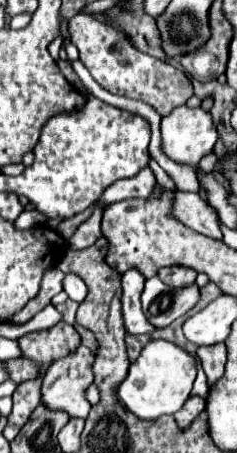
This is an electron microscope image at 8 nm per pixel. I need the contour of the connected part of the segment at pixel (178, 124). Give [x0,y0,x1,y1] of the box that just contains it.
[161,105,217,167]

